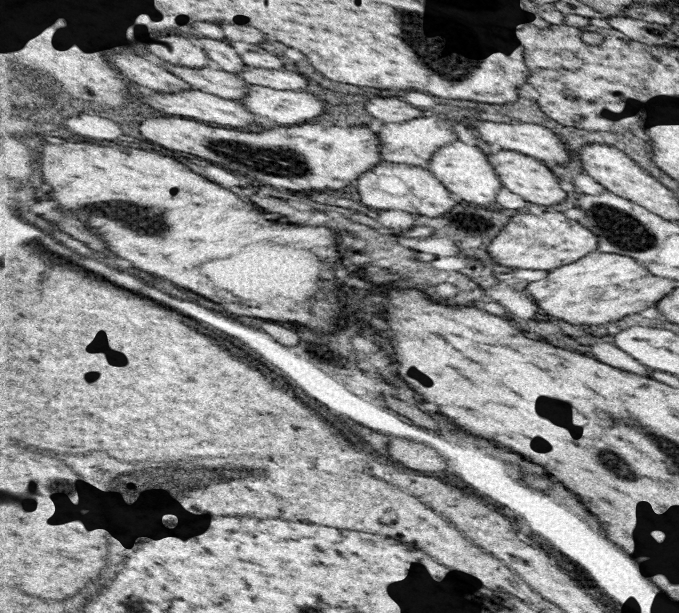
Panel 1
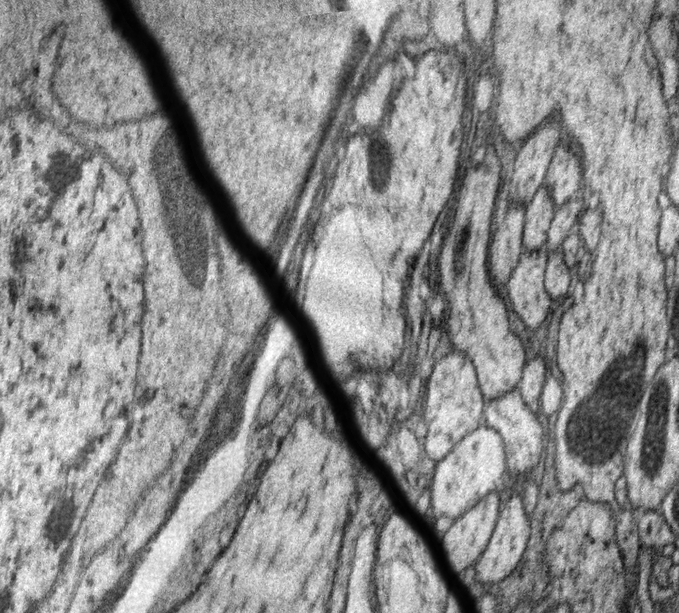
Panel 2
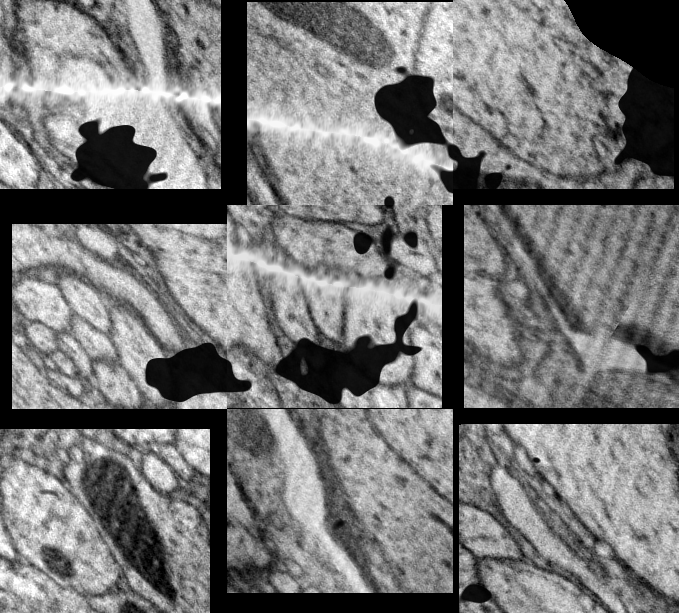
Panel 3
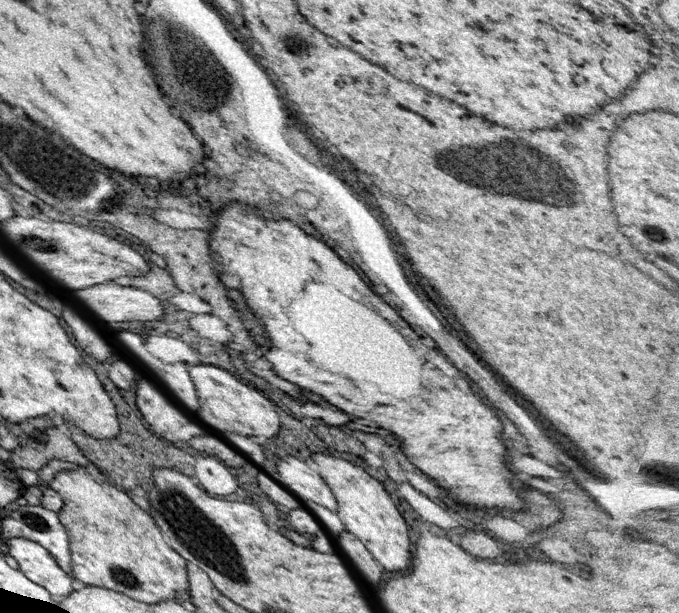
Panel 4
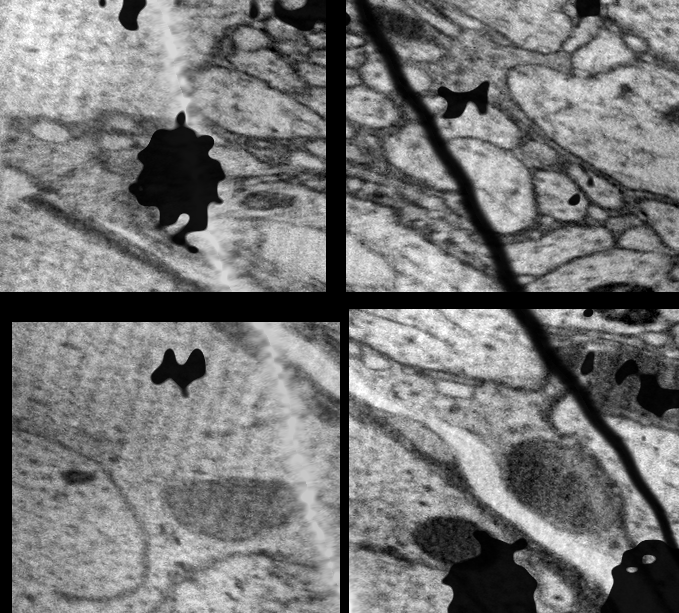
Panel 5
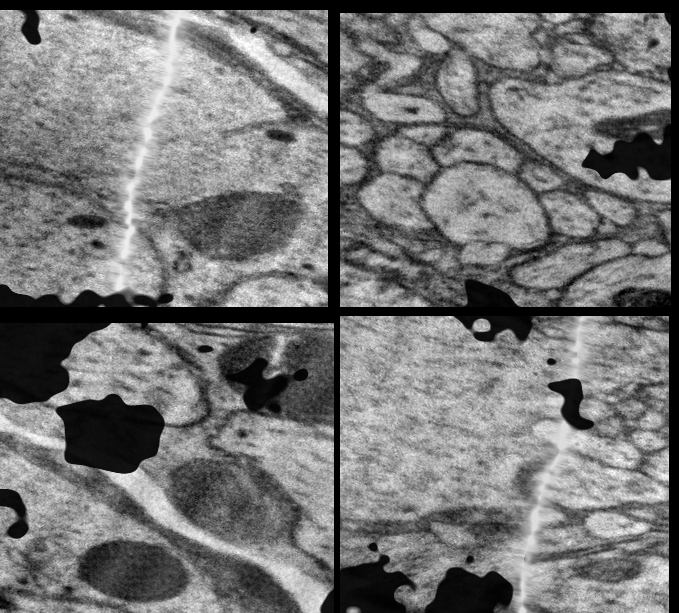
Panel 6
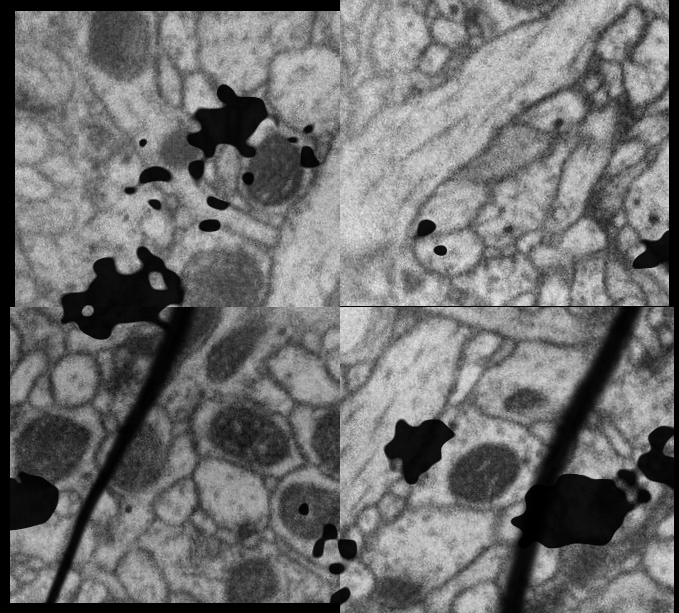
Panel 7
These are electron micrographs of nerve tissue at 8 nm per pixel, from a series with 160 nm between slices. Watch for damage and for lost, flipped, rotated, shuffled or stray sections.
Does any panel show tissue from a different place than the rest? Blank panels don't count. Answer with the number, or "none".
7

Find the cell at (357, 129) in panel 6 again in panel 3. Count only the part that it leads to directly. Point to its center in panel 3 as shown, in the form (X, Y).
(37, 299)

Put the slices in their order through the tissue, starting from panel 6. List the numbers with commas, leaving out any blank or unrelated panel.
6, 5, 4, 3, 2, 1

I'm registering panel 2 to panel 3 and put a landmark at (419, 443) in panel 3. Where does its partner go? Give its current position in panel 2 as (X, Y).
(105, 413)

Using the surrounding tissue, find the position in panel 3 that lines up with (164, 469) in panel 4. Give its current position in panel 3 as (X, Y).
(104, 459)

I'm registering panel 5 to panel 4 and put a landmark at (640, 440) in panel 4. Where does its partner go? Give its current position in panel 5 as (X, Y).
(2, 246)

